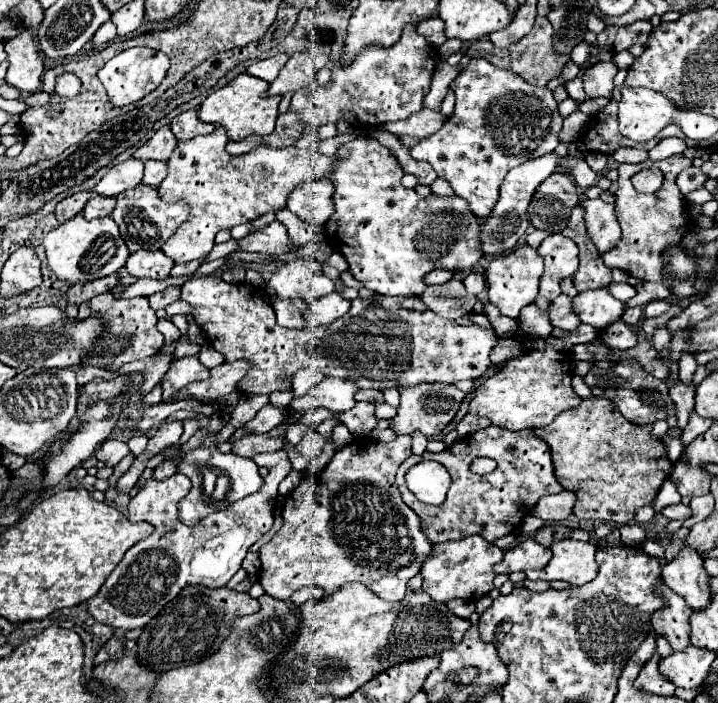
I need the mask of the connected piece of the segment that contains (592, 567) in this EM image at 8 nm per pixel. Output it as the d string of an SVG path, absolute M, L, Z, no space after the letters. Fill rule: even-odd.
M571 538L555 540L551 544L551 552L553 558L543 570L525 572L529 580L565 580L571 586L583 586L599 572L599 564L595 562L597 546L591 542L579 542Z

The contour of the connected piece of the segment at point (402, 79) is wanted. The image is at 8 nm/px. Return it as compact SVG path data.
M407 24L395 46L369 46L361 50L349 66L335 66L329 84L317 86L307 96L303 96L303 90L295 92L291 98L291 110L299 110L301 120L307 124L311 134L315 134L319 126L327 122L335 124L339 120L349 120L351 124L355 120L361 126L379 126L391 120L405 120L425 108L423 98L429 92L435 64L437 50L431 48L421 34L417 34L413 24Z

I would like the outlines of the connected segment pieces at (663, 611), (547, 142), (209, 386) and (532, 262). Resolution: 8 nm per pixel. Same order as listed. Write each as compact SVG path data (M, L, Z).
M661 584L655 592L665 606L655 610L651 616L651 626L657 634L665 636L673 650L683 650L689 646L689 606L685 604L685 598L675 594L669 586Z
M471 58L467 68L451 82L451 90L457 96L455 112L435 134L413 146L411 156L427 160L437 176L445 178L469 202L473 214L487 220L499 200L499 186L505 174L529 158L557 148L563 118L547 86L533 86L485 58Z
M235 360L235 362L223 362L221 366L211 368L209 380L193 382L185 390L181 390L179 398L185 398L187 394L193 398L207 398L207 400L219 400L223 396L235 394L239 390L239 380L245 378L249 372L251 362L249 360Z
M527 242L511 250L509 254L495 256L489 266L485 268L485 278L487 278L487 294L489 302L495 304L501 314L517 318L519 310L527 304L531 304L537 298L539 290L539 276L543 274L543 258L537 254L537 248L529 246Z

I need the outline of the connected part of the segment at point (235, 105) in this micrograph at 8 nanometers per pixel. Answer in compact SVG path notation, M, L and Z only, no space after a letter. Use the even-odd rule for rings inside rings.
M239 74L229 84L207 96L199 108L199 118L203 122L219 124L227 130L231 140L243 140L251 132L265 136L273 132L275 118L277 118L277 106L281 102L281 96L261 96L267 92L267 82L261 82L249 74Z

